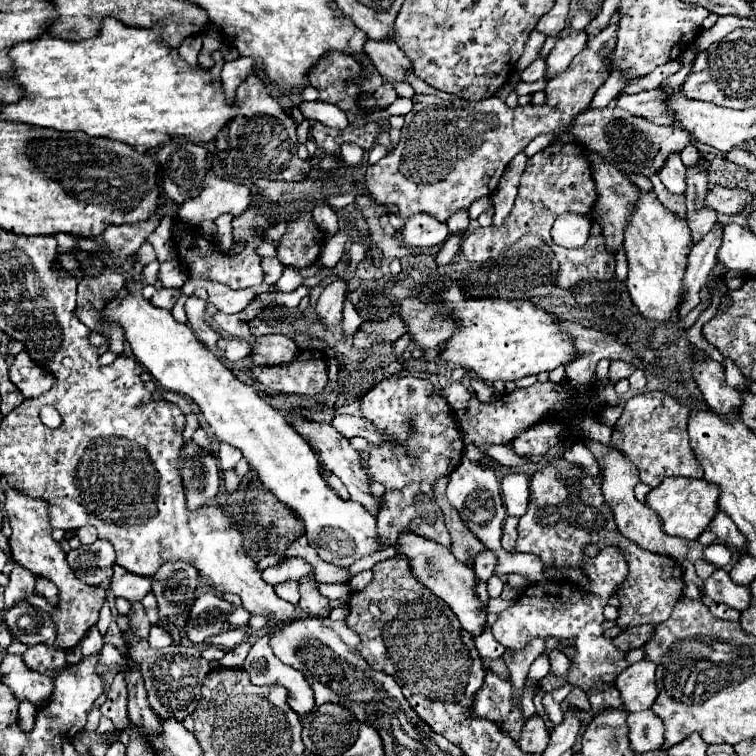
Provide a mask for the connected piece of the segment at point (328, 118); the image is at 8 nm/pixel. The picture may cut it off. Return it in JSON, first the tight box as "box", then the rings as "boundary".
{"box":[301,102,349,128],"boundary":[[[305,102],[301,104],[301,112],[307,116],[307,120],[323,122],[325,126],[331,128],[347,128],[349,124],[345,112],[327,102]]]}

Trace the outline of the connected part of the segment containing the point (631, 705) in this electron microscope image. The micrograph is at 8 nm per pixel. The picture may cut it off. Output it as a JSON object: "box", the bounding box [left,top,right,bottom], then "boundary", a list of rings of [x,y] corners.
{"box":[615,660,657,712],"boundary":[[[641,660],[617,676],[615,686],[621,692],[627,712],[641,712],[653,706],[657,698],[655,668],[657,664],[651,660]]]}

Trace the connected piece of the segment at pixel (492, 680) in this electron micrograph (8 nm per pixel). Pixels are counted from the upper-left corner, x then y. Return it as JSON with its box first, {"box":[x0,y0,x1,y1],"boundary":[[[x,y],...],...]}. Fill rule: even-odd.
{"box":[473,672,523,740],"boundary":[[[487,672],[483,688],[477,692],[473,702],[473,714],[477,718],[489,718],[501,722],[503,730],[509,732],[513,740],[519,740],[523,730],[521,708],[513,708],[511,700],[511,680],[501,680],[497,674]]]}

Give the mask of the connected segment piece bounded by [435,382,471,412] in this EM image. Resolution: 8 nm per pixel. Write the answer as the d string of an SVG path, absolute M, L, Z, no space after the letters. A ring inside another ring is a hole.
M459 382L449 384L447 388L437 390L435 394L439 394L441 398L445 398L445 402L451 406L453 412L465 410L465 408L467 408L467 402L469 402L469 398L471 398L471 392L469 392L463 384L459 384Z

